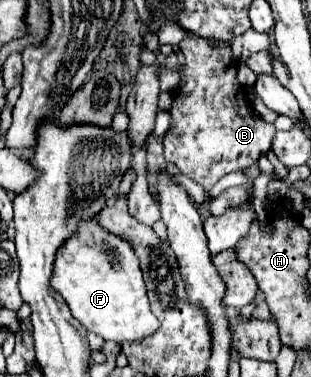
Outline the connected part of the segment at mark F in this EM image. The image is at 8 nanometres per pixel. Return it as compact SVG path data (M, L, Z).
M81 220L75 236L55 254L51 288L69 304L71 314L93 334L117 344L143 340L159 328L159 320L149 308L139 258L127 240L99 228L97 220Z

